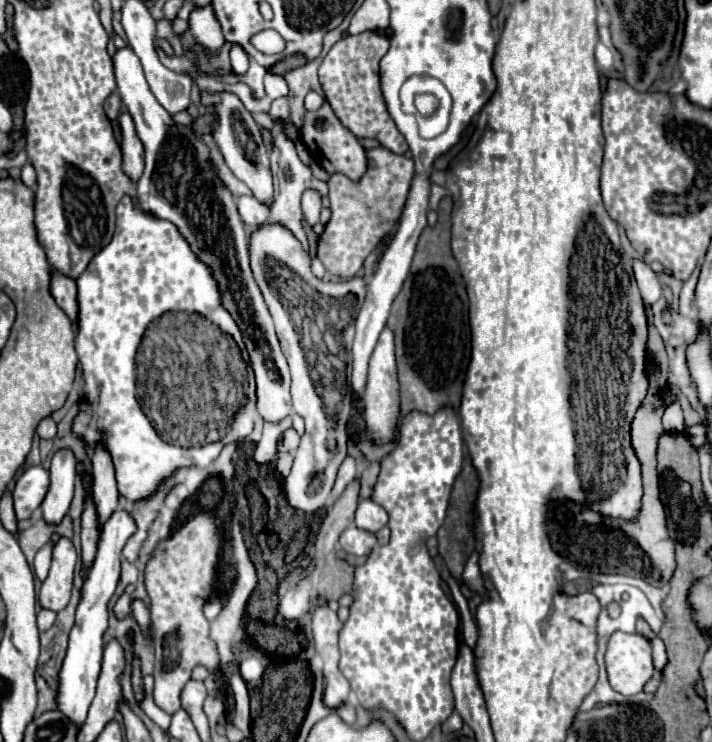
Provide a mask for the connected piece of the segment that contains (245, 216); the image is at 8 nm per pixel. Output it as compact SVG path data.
M242 195L236 203L240 217L246 225L260 225L260 221L268 221L270 209L264 209L264 205L260 205L252 195Z

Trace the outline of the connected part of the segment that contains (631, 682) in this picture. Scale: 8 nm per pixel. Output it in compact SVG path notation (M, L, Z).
M614 633L608 641L606 669L610 685L622 695L636 695L652 677L652 647L638 633Z

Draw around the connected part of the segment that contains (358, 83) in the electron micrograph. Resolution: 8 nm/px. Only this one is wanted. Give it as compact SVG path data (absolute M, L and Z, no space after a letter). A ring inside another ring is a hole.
M364 31L358 35L342 37L330 53L324 57L320 65L320 85L324 89L326 101L332 105L336 117L348 127L356 137L376 139L382 147L394 153L406 153L408 145L402 133L396 129L392 121L382 91L380 91L380 77L378 77L378 63L388 51L388 39L378 35L376 31Z

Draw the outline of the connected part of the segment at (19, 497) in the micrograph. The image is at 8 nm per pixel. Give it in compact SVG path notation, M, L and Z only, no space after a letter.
M41 466L28 467L12 491L13 505L18 519L30 519L40 507L49 487L49 472Z

